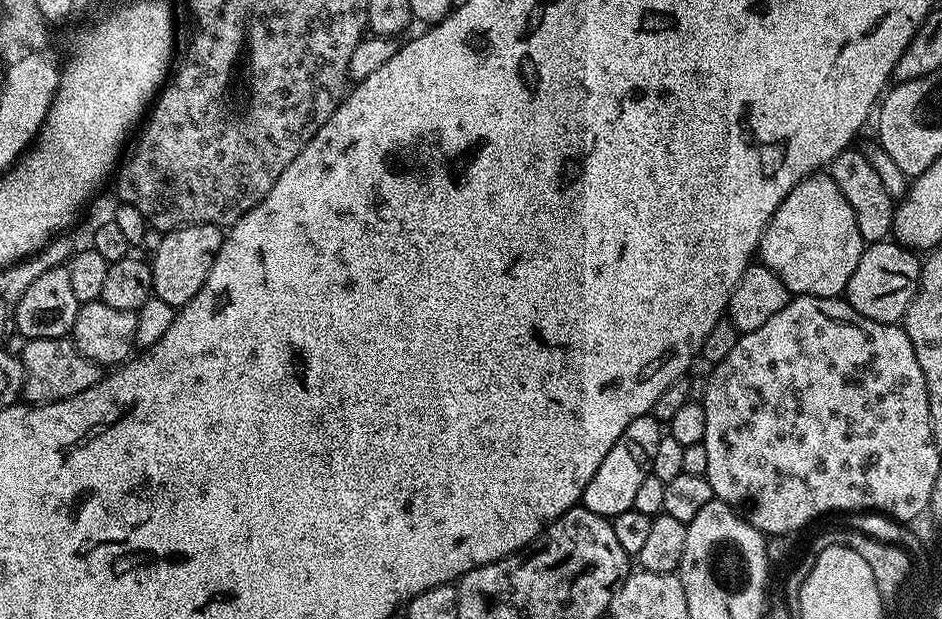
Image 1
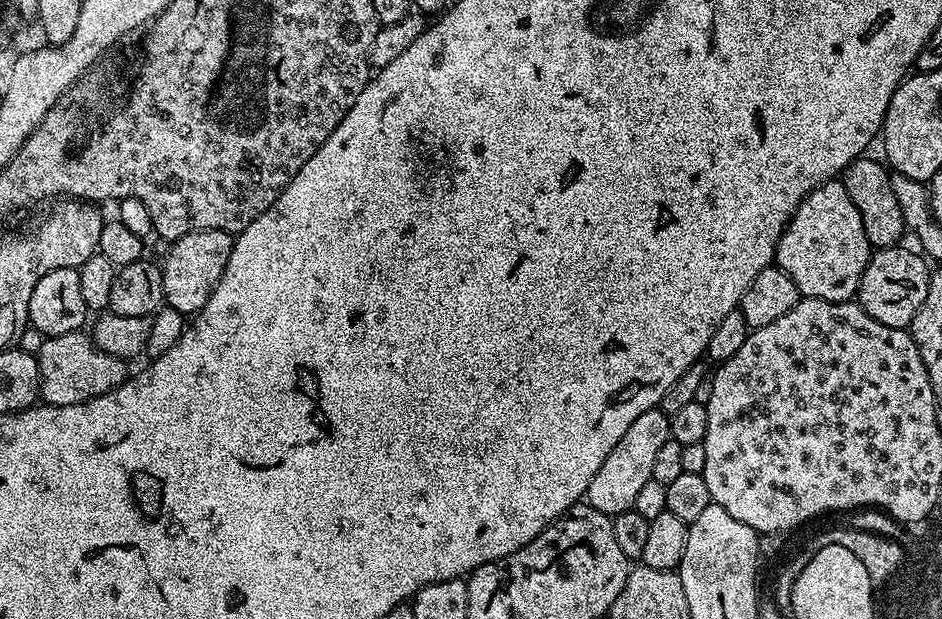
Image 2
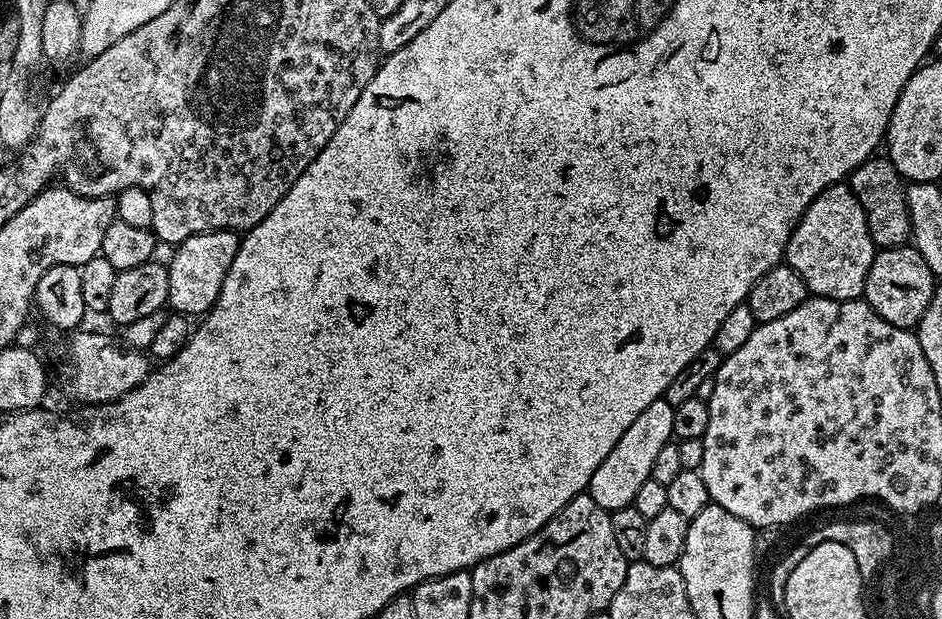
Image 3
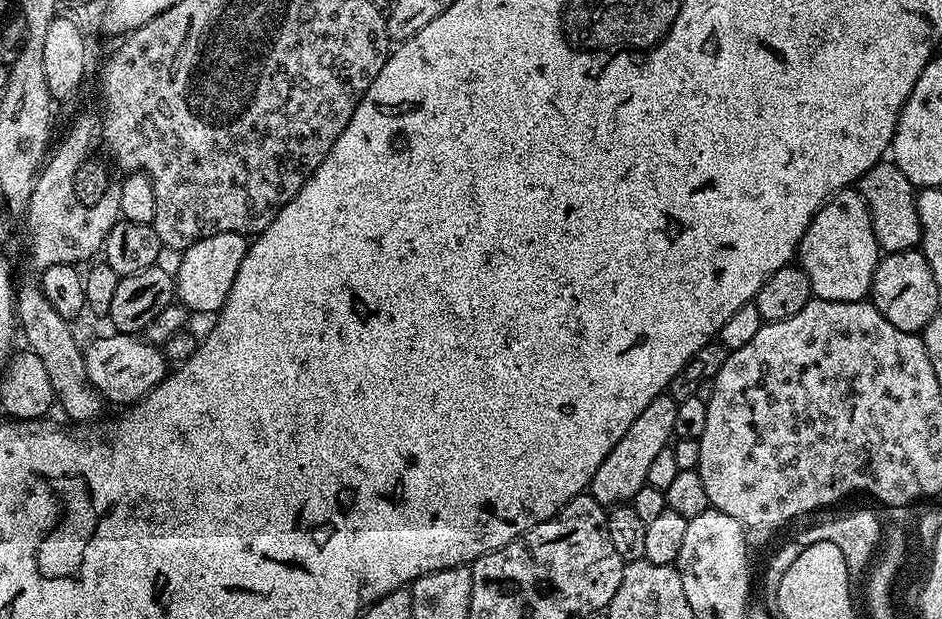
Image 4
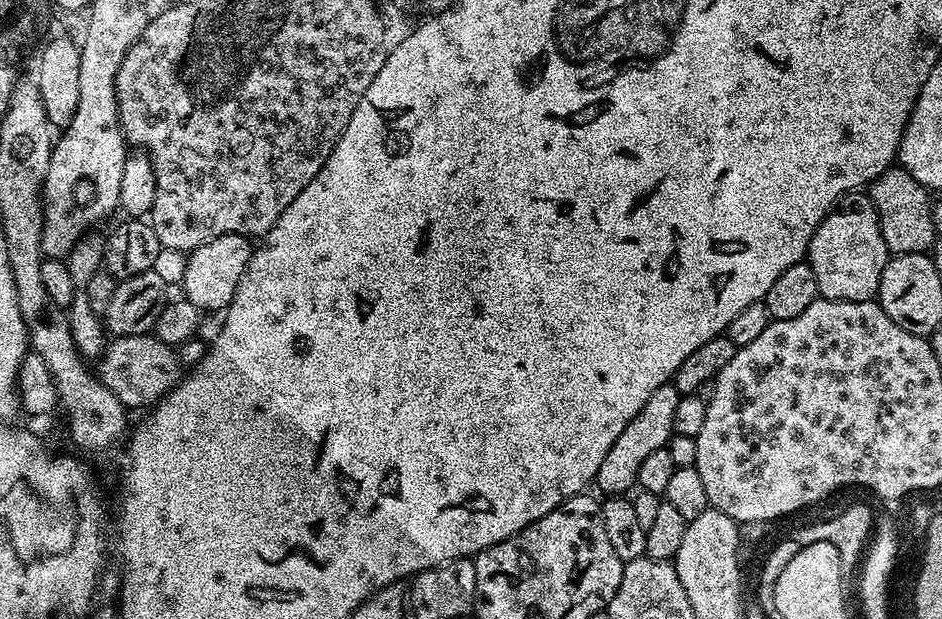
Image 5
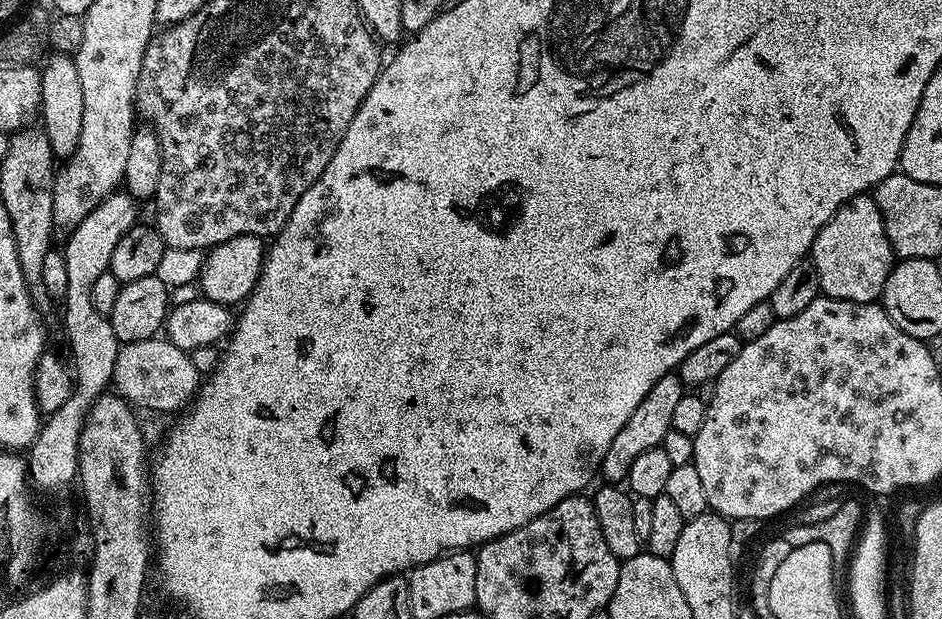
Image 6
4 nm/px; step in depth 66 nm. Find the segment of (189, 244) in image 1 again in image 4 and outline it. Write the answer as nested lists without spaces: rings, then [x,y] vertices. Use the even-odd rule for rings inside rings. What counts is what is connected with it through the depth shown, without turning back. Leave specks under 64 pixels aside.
[[[227,232],[202,238],[183,249],[181,266],[174,277],[174,292],[178,300],[192,312],[219,313],[234,286],[238,266],[242,266],[242,258],[246,258],[248,246],[249,241],[245,237],[236,232]]]

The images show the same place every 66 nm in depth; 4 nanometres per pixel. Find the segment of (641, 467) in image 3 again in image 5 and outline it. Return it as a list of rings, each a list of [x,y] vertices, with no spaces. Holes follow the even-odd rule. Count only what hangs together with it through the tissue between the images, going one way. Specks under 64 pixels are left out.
[[[672,382],[658,386],[658,390],[650,394],[646,406],[642,406],[642,410],[638,410],[638,414],[630,418],[630,426],[626,426],[626,430],[618,434],[618,442],[610,446],[606,458],[602,461],[602,466],[598,466],[598,474],[594,481],[595,487],[600,487],[608,496],[618,496],[627,493],[629,491],[627,488],[636,484],[638,466],[642,464],[643,459],[649,454],[654,454],[654,450],[665,447],[672,439],[674,410],[678,406],[681,395],[675,383]]]

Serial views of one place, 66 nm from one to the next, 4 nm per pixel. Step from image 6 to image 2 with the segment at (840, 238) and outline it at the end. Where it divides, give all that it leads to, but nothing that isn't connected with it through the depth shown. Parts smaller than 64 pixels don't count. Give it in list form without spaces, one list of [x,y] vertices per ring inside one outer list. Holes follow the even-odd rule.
[[[834,179],[815,188],[796,207],[788,227],[780,236],[775,263],[791,278],[801,297],[842,304],[859,293],[860,279],[873,251],[866,238],[866,226],[862,226],[858,206],[850,202],[846,186],[839,179]]]

